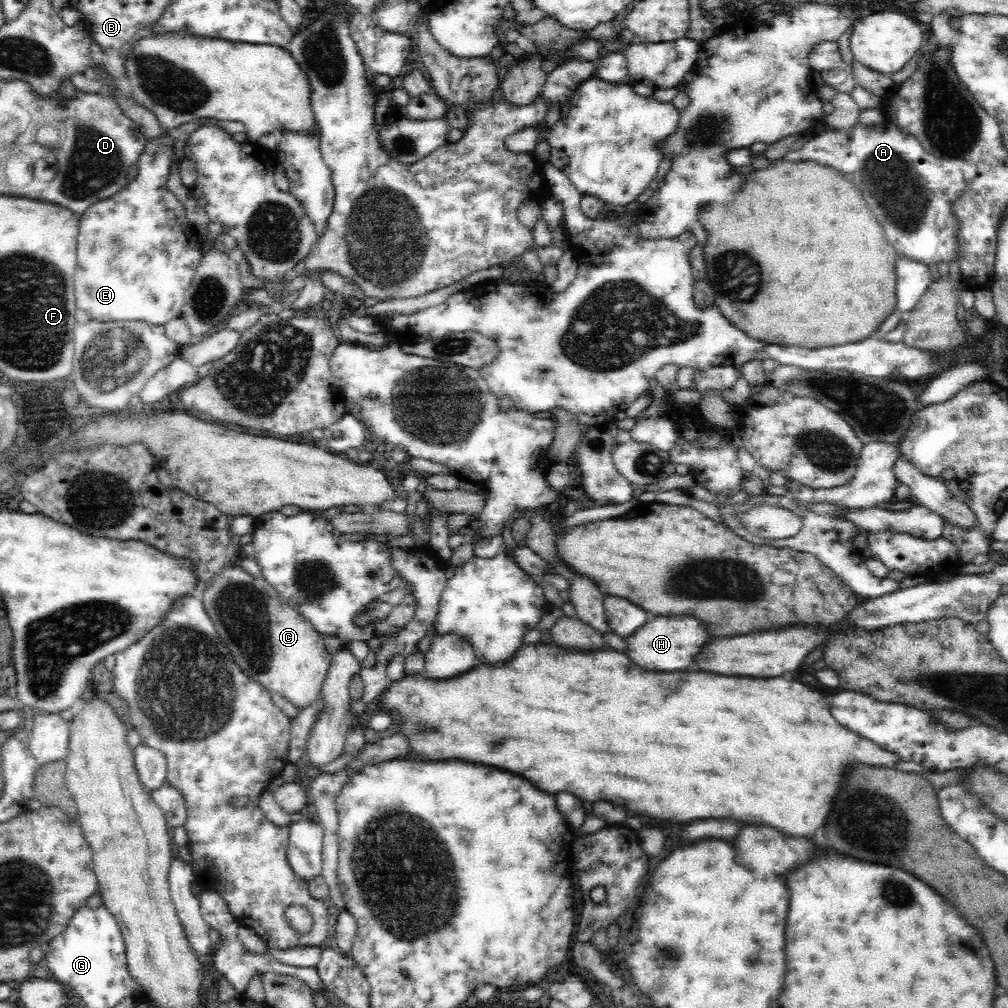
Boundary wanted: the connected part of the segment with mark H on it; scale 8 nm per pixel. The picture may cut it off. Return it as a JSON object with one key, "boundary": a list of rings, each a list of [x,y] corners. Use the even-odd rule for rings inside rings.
{"boundary":[[[651,617],[647,624],[637,628],[634,634],[624,638],[625,655],[632,664],[648,671],[672,672],[692,669],[691,660],[698,649],[712,636],[705,631],[698,619],[690,617]]]}

